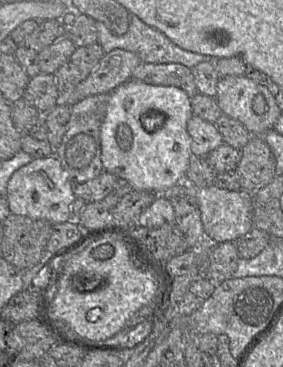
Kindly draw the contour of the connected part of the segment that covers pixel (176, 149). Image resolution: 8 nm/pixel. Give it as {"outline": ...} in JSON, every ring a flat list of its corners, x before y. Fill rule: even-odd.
{"outline":[[130,79,110,93,110,101,100,130,101,161,104,171,126,179,133,190,163,194,182,183,192,157,187,122,193,115,191,97,175,86,149,85]]}

